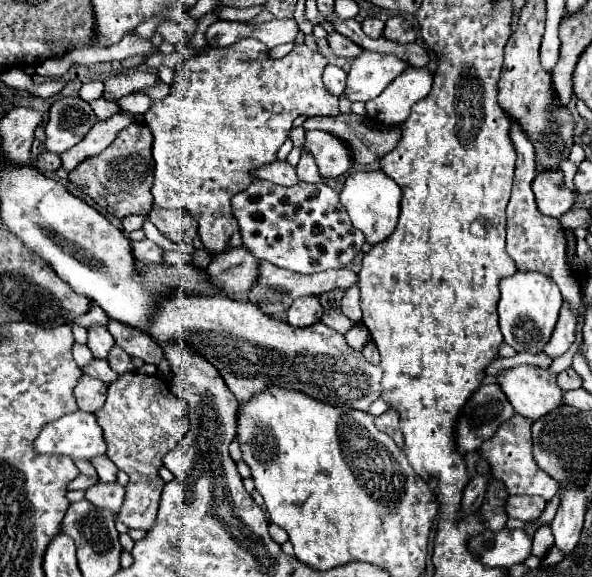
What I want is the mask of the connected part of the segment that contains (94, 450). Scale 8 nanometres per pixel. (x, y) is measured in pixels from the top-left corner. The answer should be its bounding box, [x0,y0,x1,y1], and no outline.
[34,413,106,461]

